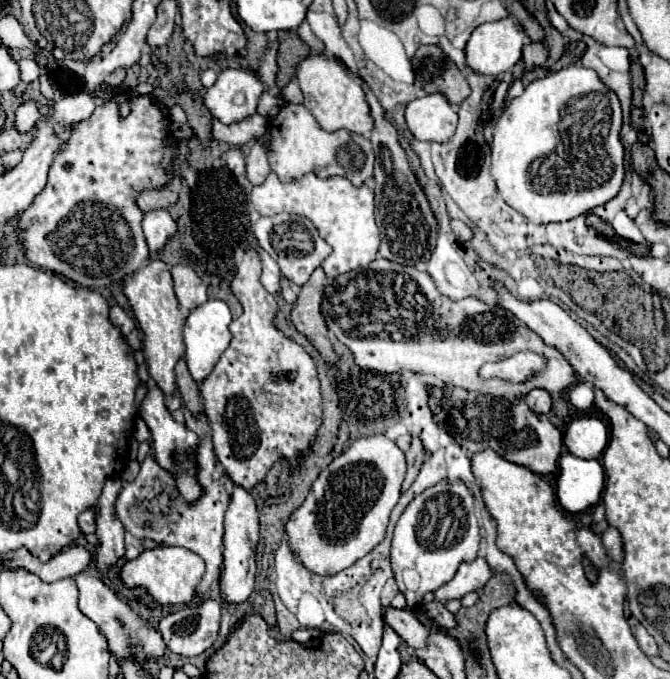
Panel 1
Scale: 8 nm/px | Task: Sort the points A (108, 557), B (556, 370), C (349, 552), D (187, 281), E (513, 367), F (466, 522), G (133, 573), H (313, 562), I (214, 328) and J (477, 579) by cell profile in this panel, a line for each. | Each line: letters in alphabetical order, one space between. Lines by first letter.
A
B
C H
D
E
F
G
I
J

